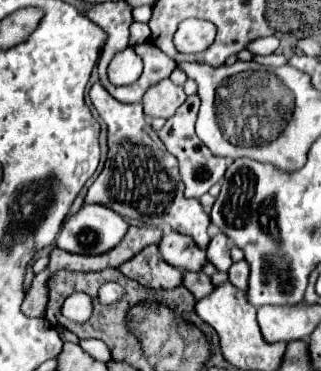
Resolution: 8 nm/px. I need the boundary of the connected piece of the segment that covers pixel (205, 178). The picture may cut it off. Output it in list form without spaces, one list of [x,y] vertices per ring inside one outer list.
[[[187,96],[187,100],[177,108],[177,112],[171,118],[167,118],[165,126],[159,130],[159,138],[165,144],[167,152],[179,160],[179,176],[185,184],[187,198],[201,198],[215,182],[223,178],[227,168],[227,160],[213,156],[211,150],[197,138],[195,134],[197,112],[199,112],[199,96]]]

